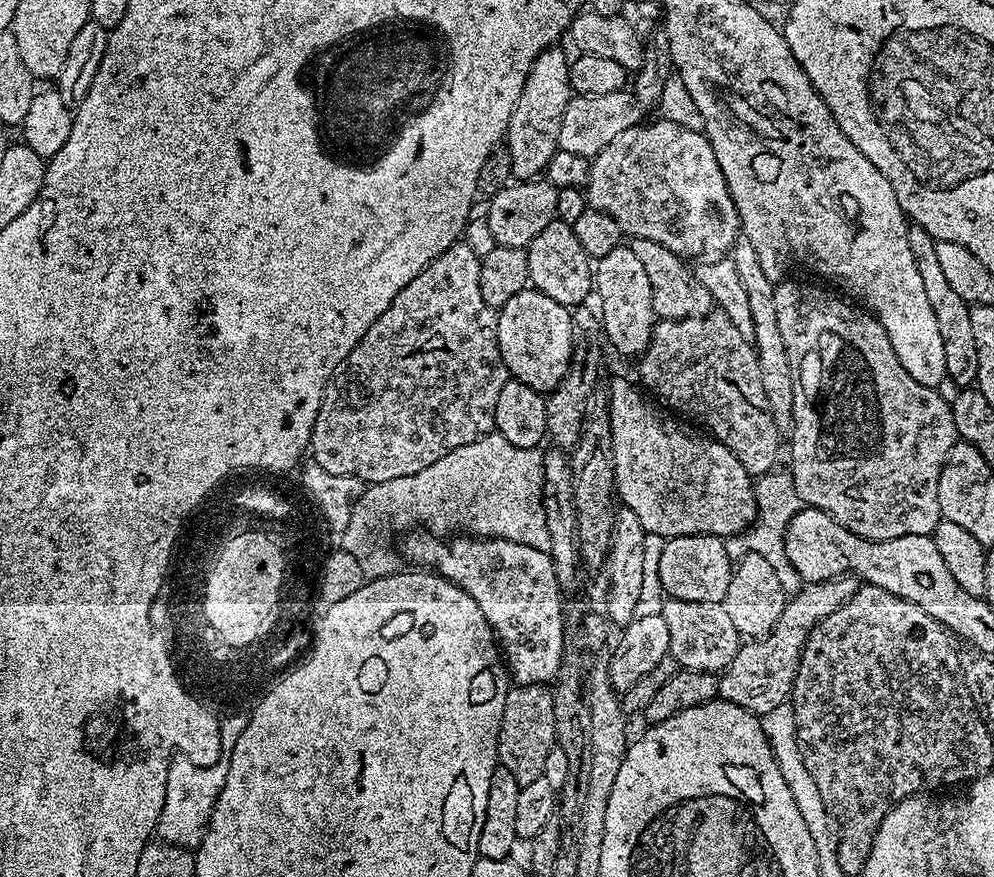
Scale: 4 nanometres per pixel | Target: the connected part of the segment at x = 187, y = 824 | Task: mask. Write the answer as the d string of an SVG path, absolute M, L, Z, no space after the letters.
M173 758L168 763L166 802L156 823L156 836L163 843L174 848L185 850L199 848L204 832L208 829L212 805L216 803L218 794L226 782L227 773L227 764L216 764L216 768L211 765L199 768L186 758Z

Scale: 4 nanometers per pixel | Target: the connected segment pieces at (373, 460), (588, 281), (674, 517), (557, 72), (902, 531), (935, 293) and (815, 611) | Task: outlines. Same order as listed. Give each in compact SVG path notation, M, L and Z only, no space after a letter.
M457 242L449 246L438 258L434 258L405 288L382 310L382 314L362 334L362 338L346 354L346 358L334 370L334 374L324 387L324 397L318 410L318 418L314 422L310 458L323 470L331 475L351 478L353 481L364 480L365 485L390 482L390 478L406 478L410 474L418 474L418 470L426 470L438 458L446 458L450 450L458 450L458 446L470 446L470 442L478 442L478 438L490 435L496 426L494 422L494 402L498 402L498 394L502 386L510 379L508 367L500 353L498 338L496 337L497 309L486 306L482 299L480 286L481 257L476 256L474 250L466 242Z
M562 220L550 222L534 242L527 246L530 274L528 283L536 291L546 294L546 298L554 298L554 302L565 306L583 304L594 292L594 264L582 250L582 242L578 242L578 234L574 234L571 224Z
M616 380L608 388L606 419L612 439L612 466L619 503L634 512L638 522L642 522L645 533L653 532L663 538L729 538L728 536L739 537L747 532L750 527L750 513L754 508L754 480L744 469L742 462L738 462L736 455L726 446L722 446L722 442L712 439L711 435L695 436L694 433L679 428L671 420L671 415L663 416L659 412L661 409L651 399L644 400L645 393L633 384L628 380Z
M560 46L548 48L532 64L526 86L522 86L522 94L518 94L514 114L510 114L506 137L512 174L517 181L537 179L558 151L556 139L558 130L562 130L562 114L566 114L566 106L574 95L568 78L569 63L570 56Z
M785 278L776 284L774 306L778 306L778 330L782 330L782 342L786 342L786 354L790 354L790 362L796 373L794 418L790 433L792 439L790 475L797 496L807 507L822 510L827 516L836 519L846 530L867 540L889 540L902 538L906 534L931 536L942 518L938 506L938 478L942 474L942 466L950 450L958 442L952 405L939 397L937 389L922 386L922 382L914 382L914 378L906 374L902 362L898 362L898 354L894 354L894 346L890 346L890 338L886 338L886 330L882 330L873 313L859 307L851 308L850 305L835 300L826 289L819 288L816 284L799 284L798 281L791 279Z
M909 223L908 241L910 251L914 253L914 262L918 262L918 274L922 277L926 299L934 310L938 331L942 333L942 350L946 353L948 378L953 379L959 389L973 387L978 374L978 342L974 342L974 322L970 322L972 308L951 288L950 282L946 282L942 266L938 262L936 239L922 226Z
M851 574L817 584L805 583L785 603L782 618L767 636L741 643L738 654L734 654L734 662L730 662L730 666L719 673L719 699L751 712L757 718L770 714L774 706L786 703L791 697L794 678L800 665L800 652L808 641L812 626L821 624L828 613L850 599L856 593L857 587L857 577Z

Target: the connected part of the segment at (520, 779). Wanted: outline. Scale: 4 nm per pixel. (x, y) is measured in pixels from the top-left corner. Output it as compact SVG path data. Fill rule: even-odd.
M512 686L506 694L506 706L502 706L502 722L496 739L496 758L499 767L510 770L514 774L514 782L526 785L534 782L534 778L543 776L546 757L550 750L557 747L554 730L554 702L551 691L544 686Z

